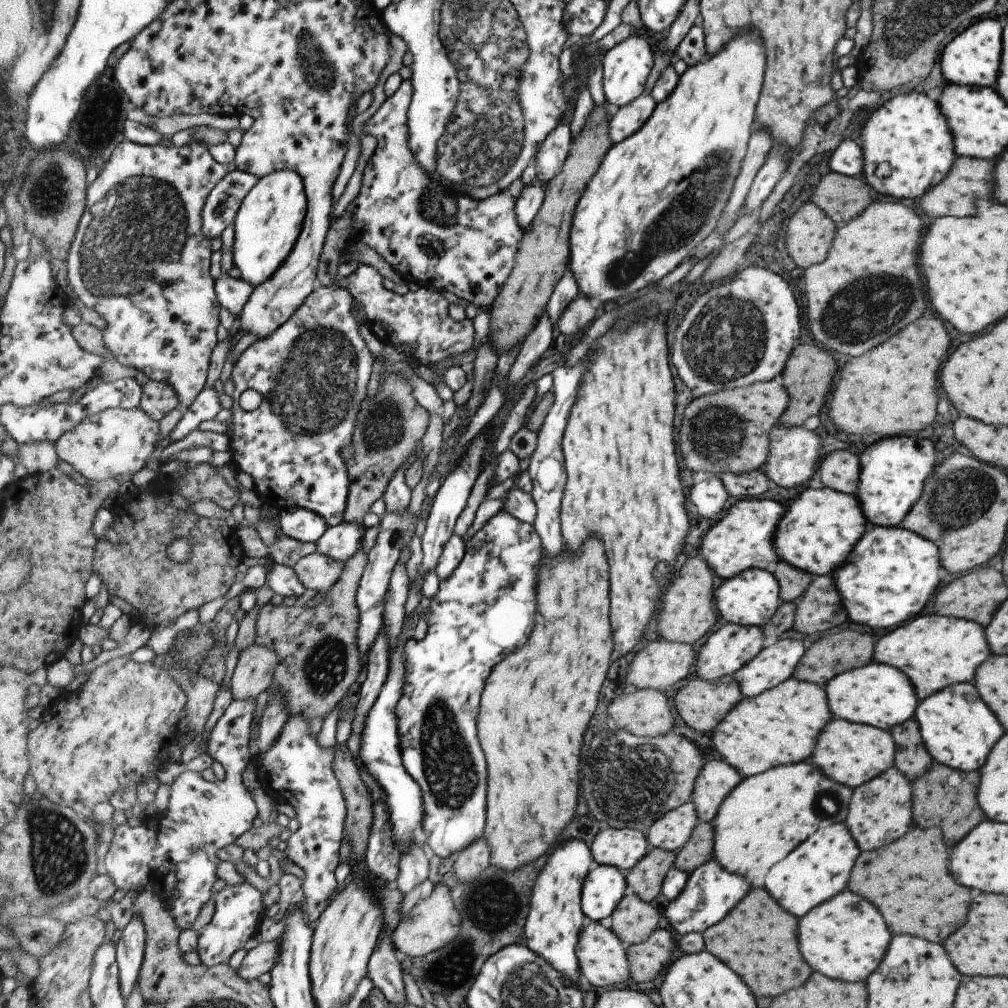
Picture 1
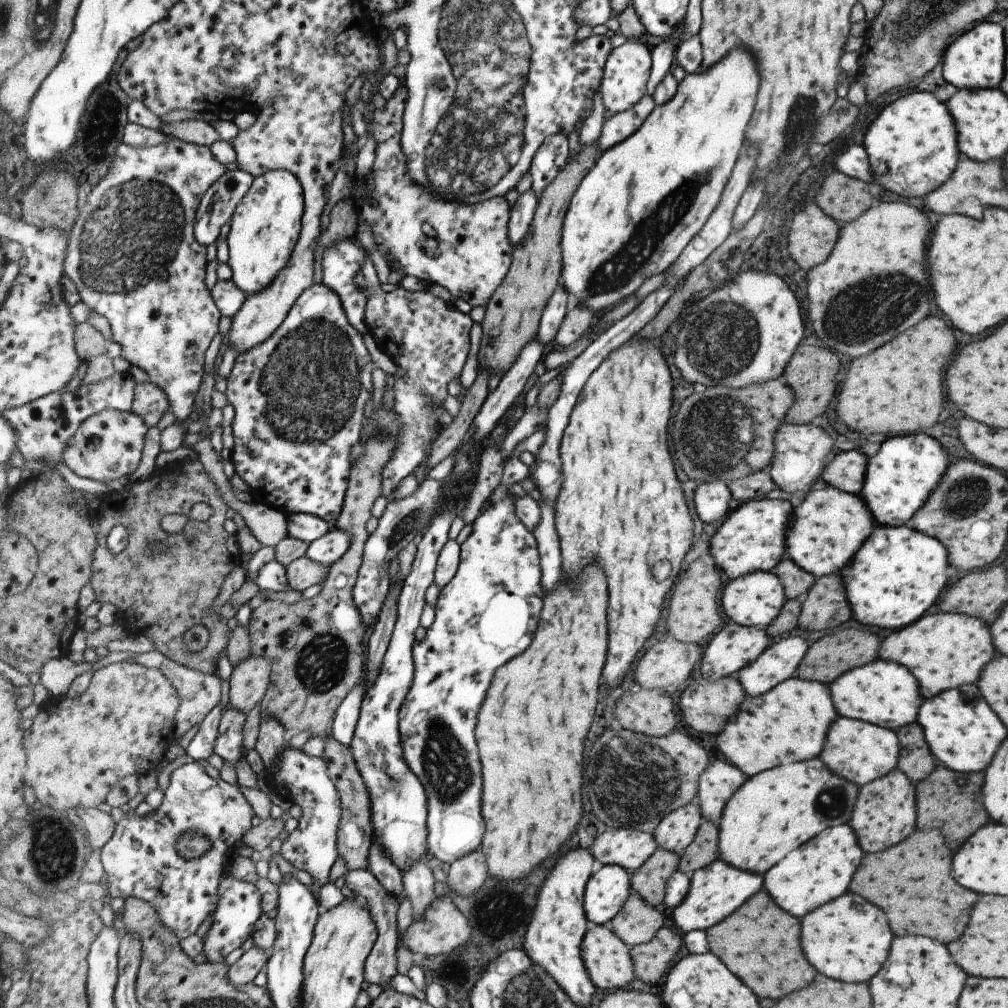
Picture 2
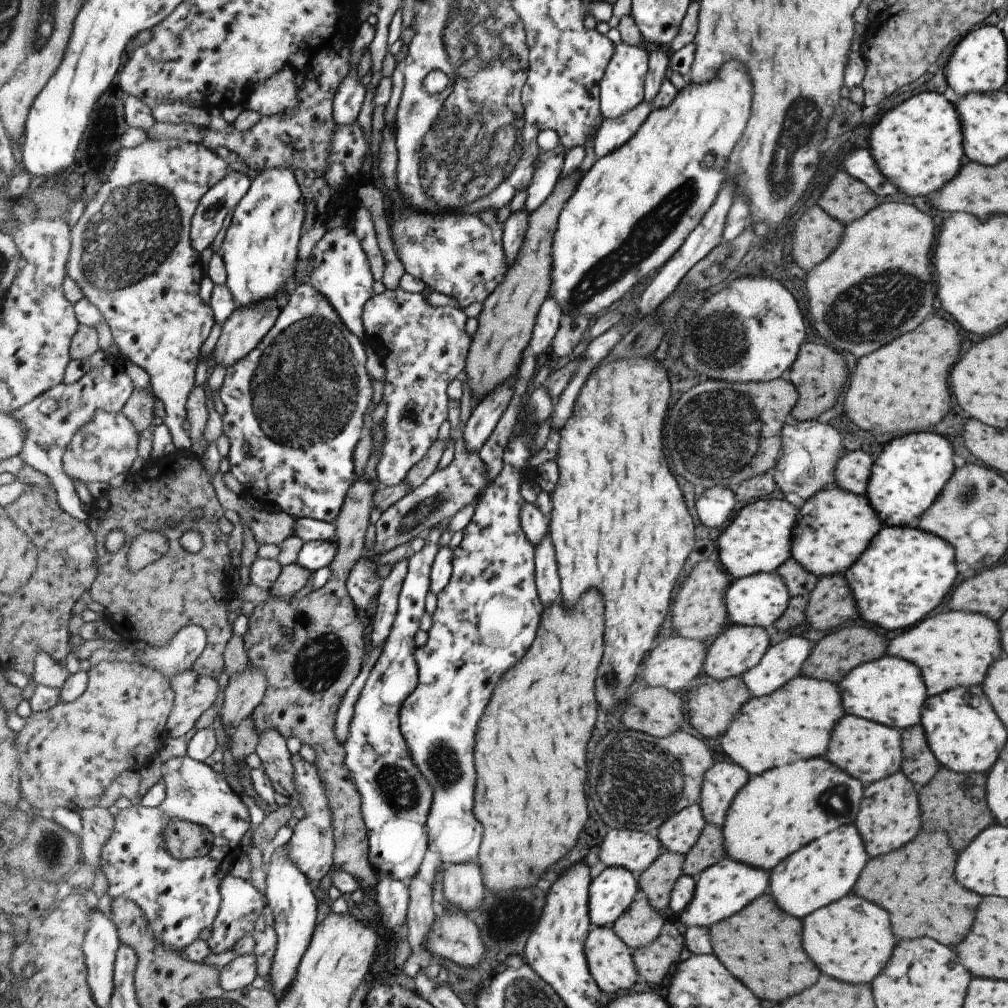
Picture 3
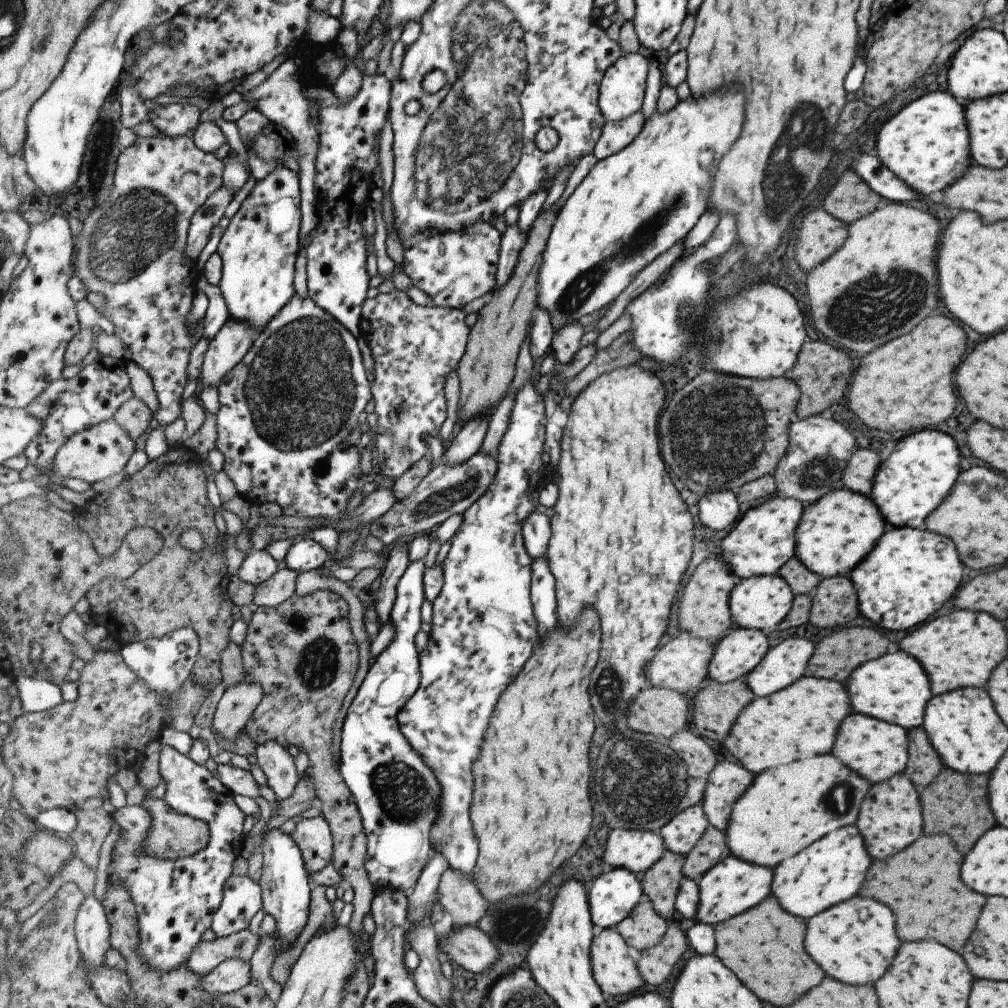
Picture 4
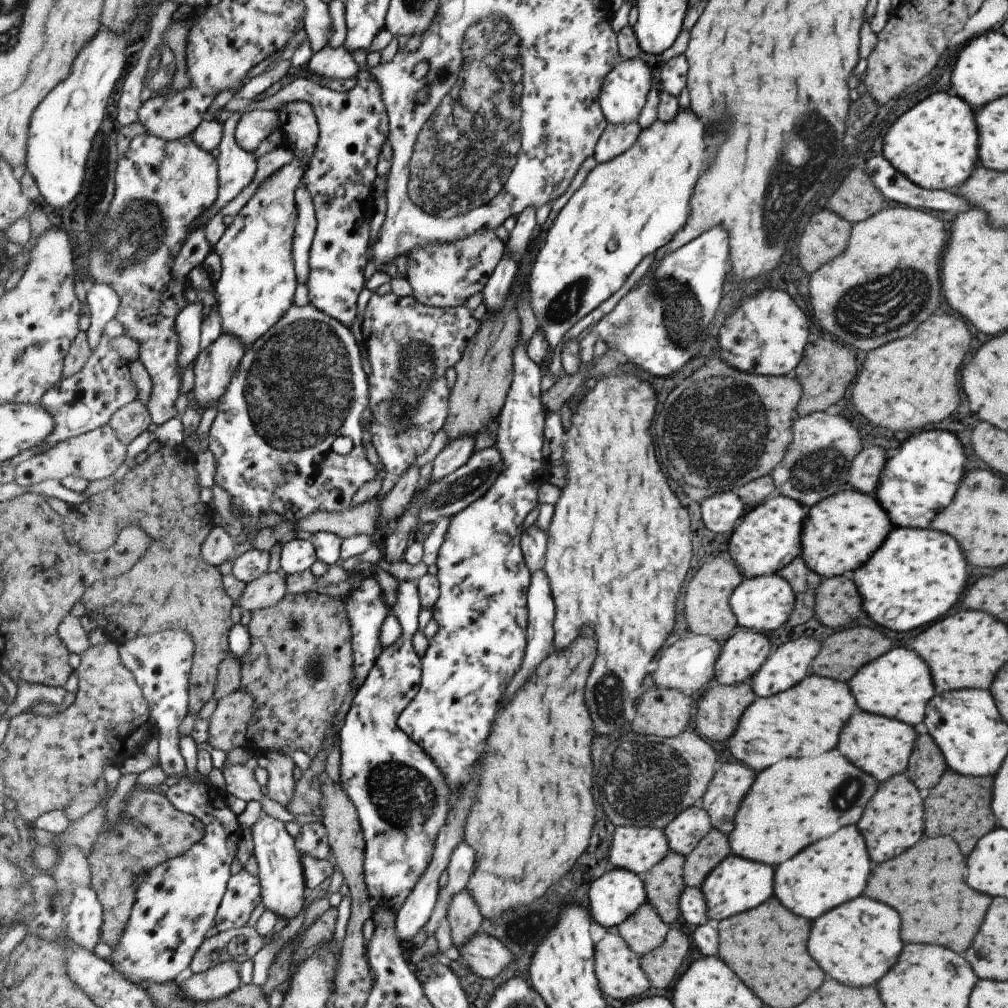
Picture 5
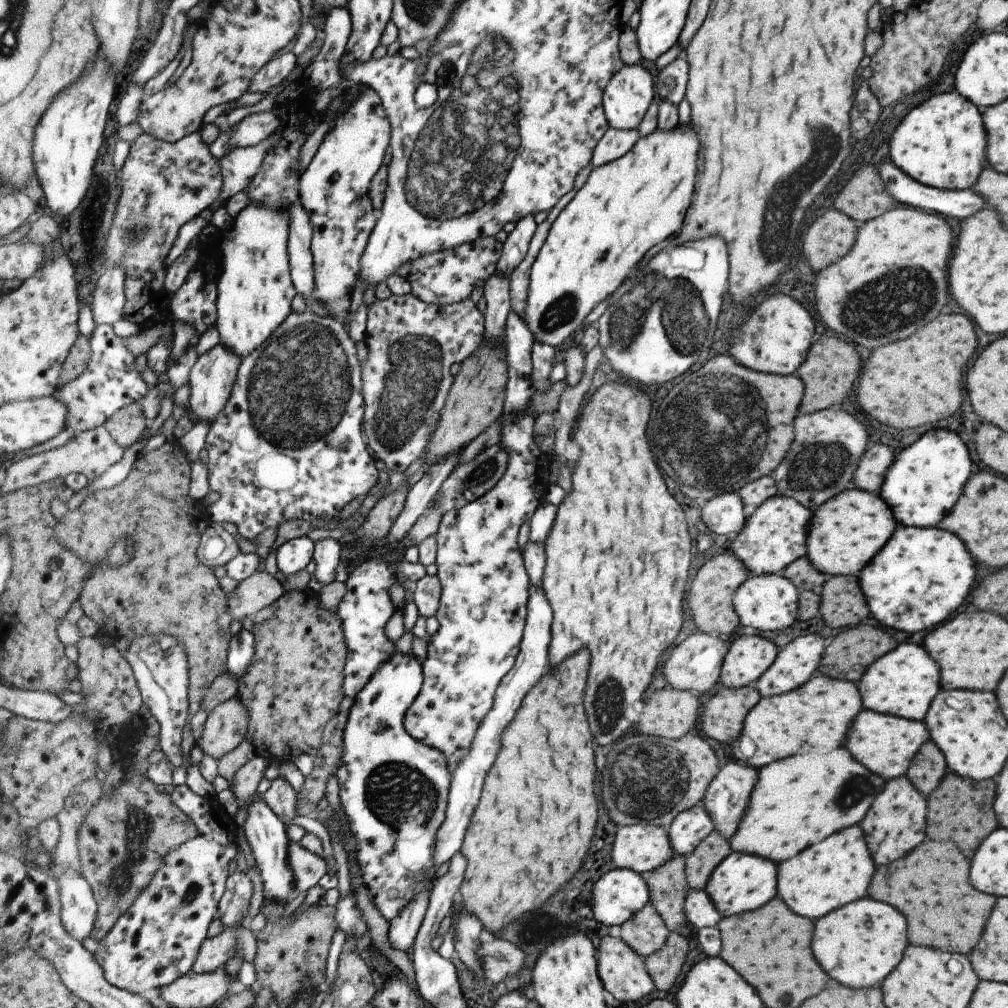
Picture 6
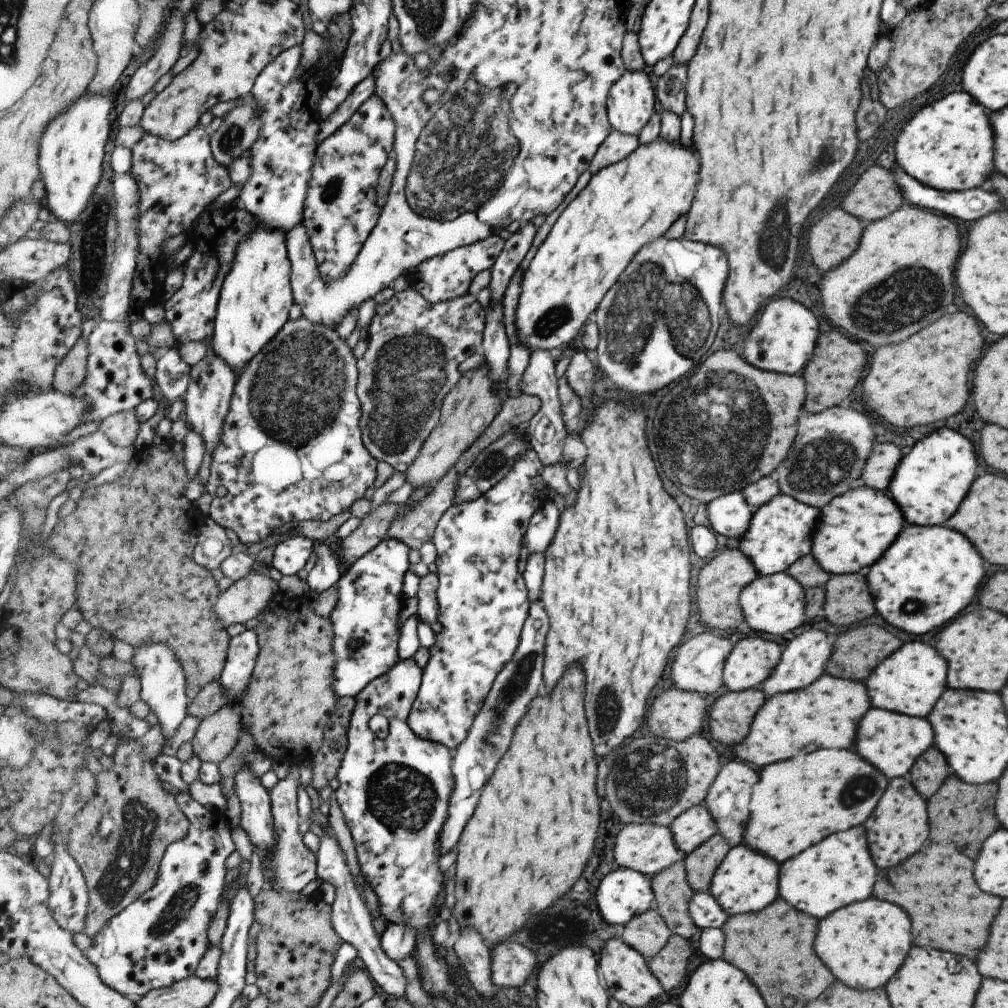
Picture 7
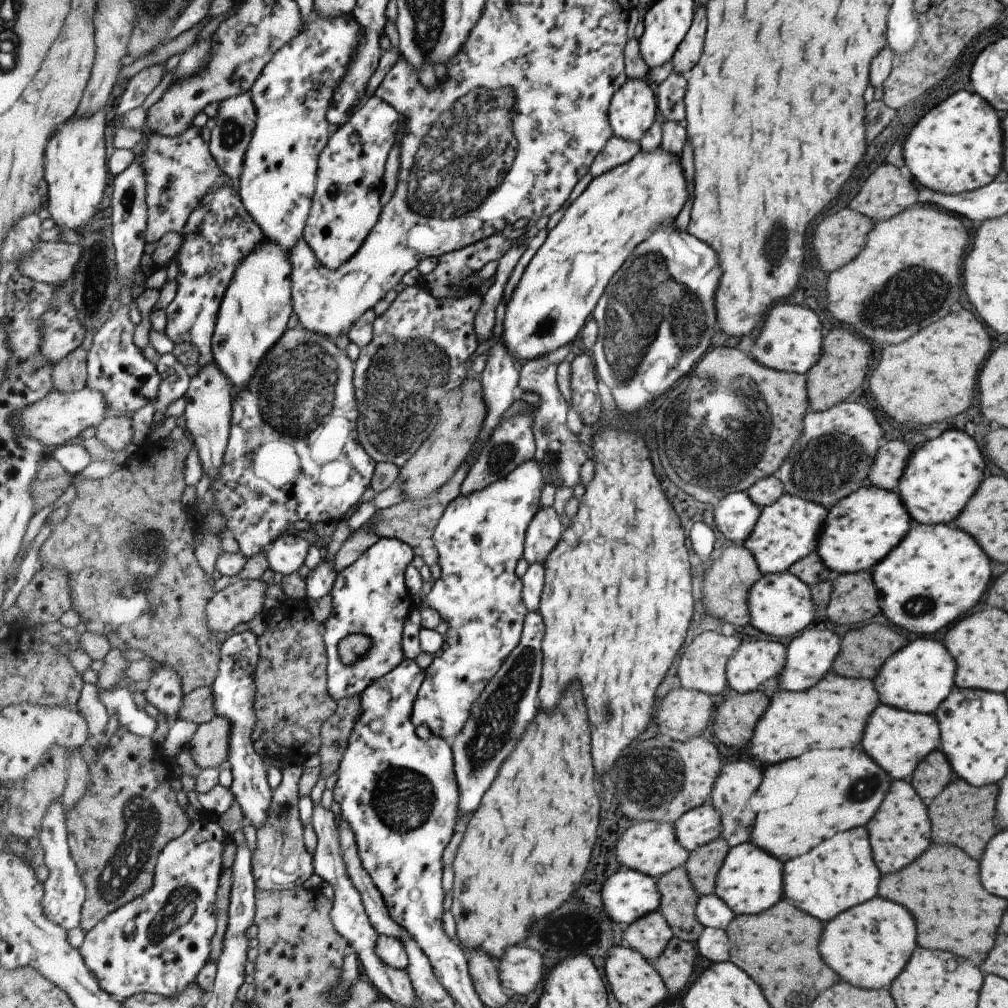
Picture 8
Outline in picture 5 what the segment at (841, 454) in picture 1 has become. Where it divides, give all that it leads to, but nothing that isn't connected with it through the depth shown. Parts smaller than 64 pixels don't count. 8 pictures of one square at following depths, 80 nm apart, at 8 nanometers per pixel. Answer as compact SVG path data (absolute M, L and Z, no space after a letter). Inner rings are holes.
M865 448L851 459L847 482L863 494L874 495L876 482L885 464L887 453L882 448Z

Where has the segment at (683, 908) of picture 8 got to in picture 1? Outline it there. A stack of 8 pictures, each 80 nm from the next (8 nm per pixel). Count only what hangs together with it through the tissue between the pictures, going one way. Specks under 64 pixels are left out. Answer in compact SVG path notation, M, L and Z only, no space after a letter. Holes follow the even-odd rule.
M651 846L650 852L625 873L628 885L642 899L653 902L662 893L665 877L676 864L676 855L675 851Z

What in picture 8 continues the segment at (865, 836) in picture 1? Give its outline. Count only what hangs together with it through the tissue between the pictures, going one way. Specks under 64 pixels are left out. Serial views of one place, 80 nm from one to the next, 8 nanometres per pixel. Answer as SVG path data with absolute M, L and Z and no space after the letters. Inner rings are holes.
M904 779L892 780L887 794L883 797L883 802L879 804L877 812L873 814L871 822L867 822L865 828L873 850L873 862L881 874L897 872L905 864L913 862L932 844L926 803L918 797L909 781Z

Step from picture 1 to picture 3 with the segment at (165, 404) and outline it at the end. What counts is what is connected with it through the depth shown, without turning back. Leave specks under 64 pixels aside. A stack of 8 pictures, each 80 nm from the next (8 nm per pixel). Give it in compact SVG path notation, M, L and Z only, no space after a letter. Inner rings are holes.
M136 389L127 401L122 413L134 422L136 429L141 433L151 424L158 423L155 408L157 408L156 395L152 395L145 389Z

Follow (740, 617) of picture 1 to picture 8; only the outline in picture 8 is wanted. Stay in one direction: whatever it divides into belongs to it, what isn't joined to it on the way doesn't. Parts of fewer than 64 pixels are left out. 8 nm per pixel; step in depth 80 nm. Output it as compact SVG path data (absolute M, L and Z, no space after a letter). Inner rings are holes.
M790 572L762 574L759 586L751 590L751 626L771 638L797 635L817 613L810 599L810 587Z

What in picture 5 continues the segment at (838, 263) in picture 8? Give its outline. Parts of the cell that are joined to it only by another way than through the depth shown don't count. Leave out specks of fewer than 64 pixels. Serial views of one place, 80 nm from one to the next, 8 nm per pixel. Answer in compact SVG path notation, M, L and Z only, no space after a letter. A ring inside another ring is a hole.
M819 210L807 220L799 238L799 266L811 274L842 252L847 244L850 222L827 210Z

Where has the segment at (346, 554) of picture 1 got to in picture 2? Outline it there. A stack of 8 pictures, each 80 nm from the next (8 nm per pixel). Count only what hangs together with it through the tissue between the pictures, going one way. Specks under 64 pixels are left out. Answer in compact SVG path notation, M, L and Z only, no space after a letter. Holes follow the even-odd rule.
M333 527L327 534L314 540L307 551L312 561L331 566L348 553L352 534L341 527Z

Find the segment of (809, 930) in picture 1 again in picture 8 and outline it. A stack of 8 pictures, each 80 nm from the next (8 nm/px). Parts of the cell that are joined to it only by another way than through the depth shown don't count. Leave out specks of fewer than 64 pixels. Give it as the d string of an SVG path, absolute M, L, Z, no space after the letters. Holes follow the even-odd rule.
M875 895L873 898L852 906L839 914L836 914L827 923L824 923L823 934L819 936L818 953L821 960L844 983L860 989L885 989L901 972L905 962L915 948L915 924L913 918L907 914L907 910L899 904L887 902Z

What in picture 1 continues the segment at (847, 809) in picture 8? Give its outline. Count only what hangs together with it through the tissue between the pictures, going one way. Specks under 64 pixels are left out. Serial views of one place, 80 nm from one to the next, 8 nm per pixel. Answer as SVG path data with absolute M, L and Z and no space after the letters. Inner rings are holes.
M807 762L774 766L761 774L745 777L739 781L739 786L735 786L735 794L731 794L731 798L719 806L714 818L714 858L723 870L739 874L739 877L751 882L753 887L761 886L761 880L769 868L785 858L792 848L823 826L844 822L851 791L848 786L825 778L815 766Z

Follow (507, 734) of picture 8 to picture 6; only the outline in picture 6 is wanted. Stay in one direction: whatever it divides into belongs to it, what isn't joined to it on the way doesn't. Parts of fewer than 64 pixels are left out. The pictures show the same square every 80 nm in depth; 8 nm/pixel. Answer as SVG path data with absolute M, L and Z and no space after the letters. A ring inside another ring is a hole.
M542 585L530 586L530 601L528 602L528 619L525 638L522 640L522 649L516 658L514 669L502 680L498 686L494 709L487 715L476 734L471 752L453 769L453 781L450 788L450 800L446 821L438 832L437 849L434 854L435 866L441 868L462 850L468 826L471 824L475 811L481 801L481 792L485 778L495 764L495 758L501 748L501 734L509 728L511 720L515 718L517 710L525 704L525 696L529 690L537 685L543 674L549 674L550 646L553 638L554 607L546 590Z

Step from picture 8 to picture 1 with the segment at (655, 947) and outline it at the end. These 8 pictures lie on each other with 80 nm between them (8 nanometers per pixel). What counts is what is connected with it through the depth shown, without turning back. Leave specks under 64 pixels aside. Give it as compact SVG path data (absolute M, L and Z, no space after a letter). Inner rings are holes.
M634 892L622 898L611 916L611 928L627 946L642 943L659 928L662 915L662 910Z

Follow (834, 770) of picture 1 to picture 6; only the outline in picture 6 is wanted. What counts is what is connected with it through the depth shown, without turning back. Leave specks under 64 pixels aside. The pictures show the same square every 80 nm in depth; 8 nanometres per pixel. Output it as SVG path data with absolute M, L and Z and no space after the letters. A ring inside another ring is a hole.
M863 709L851 721L851 728L847 730L845 738L845 748L853 758L857 758L859 764L886 781L906 773L910 760L927 739L928 732L922 721Z

